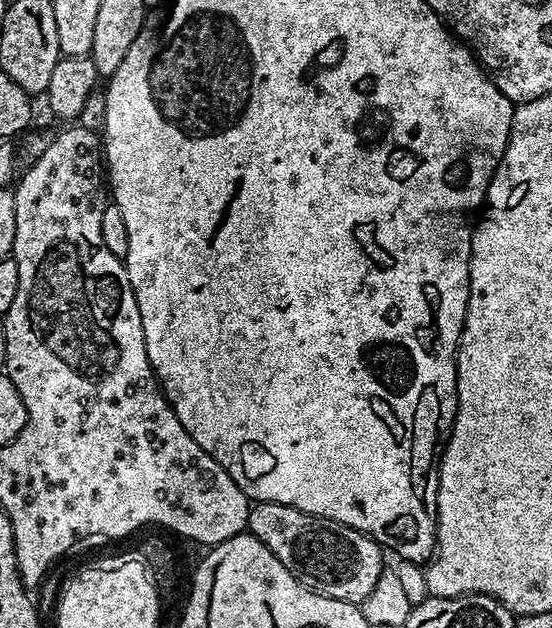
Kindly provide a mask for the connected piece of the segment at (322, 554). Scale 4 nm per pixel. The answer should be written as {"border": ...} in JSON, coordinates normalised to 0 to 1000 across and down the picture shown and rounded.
{"border":[[[460,799],[451,811],[449,850],[458,852],[551,935],[601,954],[627,954],[630,960],[654,963],[679,938],[701,896],[690,882],[694,873],[672,854],[645,846],[620,833],[558,820],[533,807],[504,801]]]}

